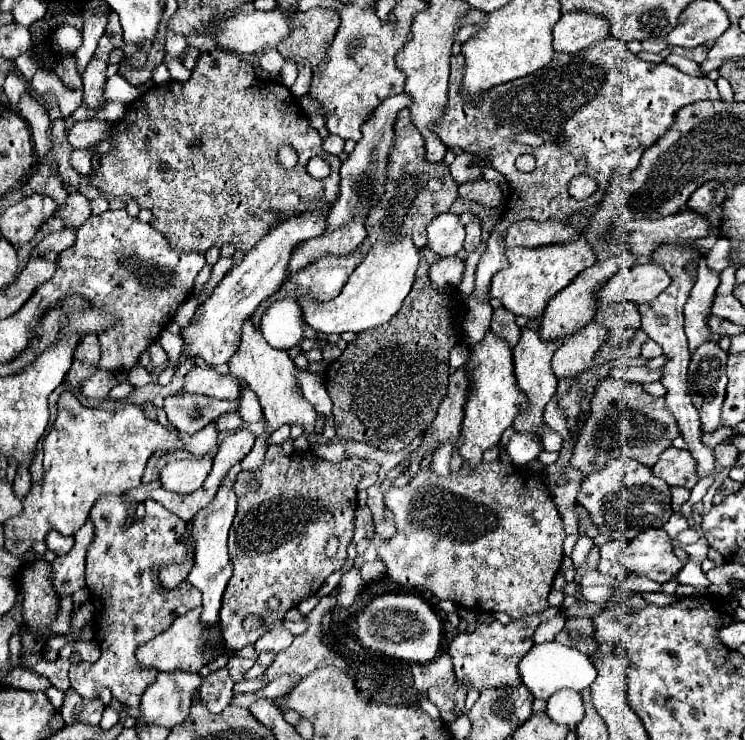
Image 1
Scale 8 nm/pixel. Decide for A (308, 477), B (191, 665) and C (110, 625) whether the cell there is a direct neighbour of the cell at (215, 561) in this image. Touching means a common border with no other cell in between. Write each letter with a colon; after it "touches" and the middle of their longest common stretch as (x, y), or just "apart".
A: touches (228, 554)
B: touches (202, 620)
C: touches (197, 589)

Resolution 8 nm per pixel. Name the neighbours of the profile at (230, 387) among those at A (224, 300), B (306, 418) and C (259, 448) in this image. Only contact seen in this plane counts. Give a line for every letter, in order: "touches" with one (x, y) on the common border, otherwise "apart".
A: touches (211, 366)
B: touches (235, 377)
C: apart

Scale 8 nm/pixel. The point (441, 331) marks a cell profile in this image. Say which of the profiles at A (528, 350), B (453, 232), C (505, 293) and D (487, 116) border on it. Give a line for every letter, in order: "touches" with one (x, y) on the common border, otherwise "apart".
A: apart
B: touches (432, 250)
C: apart
D: touches (464, 318)

